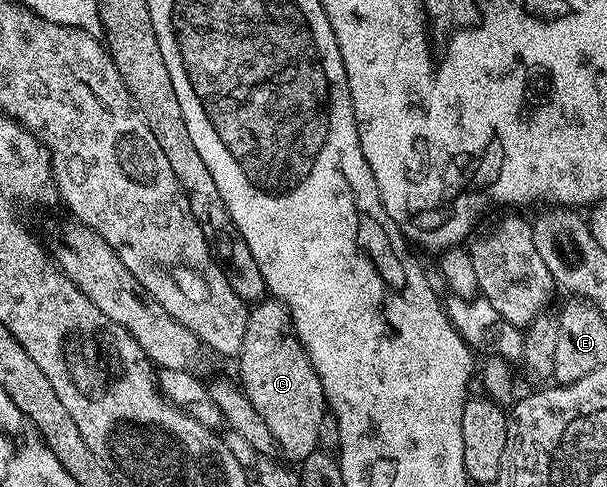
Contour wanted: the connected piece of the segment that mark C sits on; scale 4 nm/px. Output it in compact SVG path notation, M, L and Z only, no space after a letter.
M263 299L250 309L248 327L244 327L244 343L238 352L236 364L240 388L245 393L248 403L252 403L252 407L256 409L256 415L260 415L260 419L264 419L264 423L268 425L268 431L272 431L277 452L283 453L287 457L285 458L287 462L303 462L308 455L312 455L318 449L320 423L328 416L328 406L324 387L304 347L294 334L294 327L290 324L290 312L280 301Z

